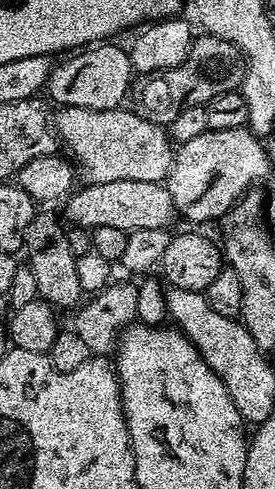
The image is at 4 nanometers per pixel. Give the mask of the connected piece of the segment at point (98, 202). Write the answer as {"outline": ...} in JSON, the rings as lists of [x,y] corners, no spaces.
{"outline":[[[103,182],[102,184],[85,184],[78,187],[68,197],[64,205],[64,215],[69,215],[68,223],[90,230],[99,226],[115,226],[119,230],[131,233],[135,230],[172,229],[173,219],[179,213],[171,194],[161,182]]]}

